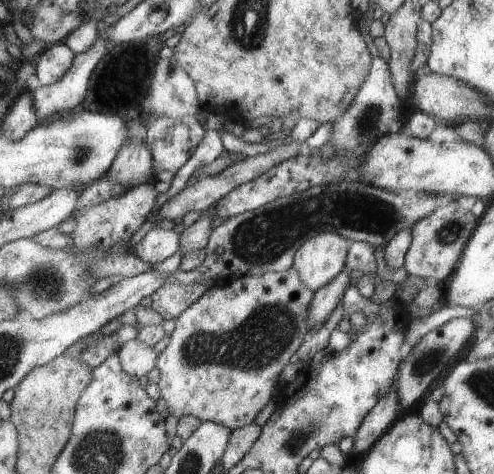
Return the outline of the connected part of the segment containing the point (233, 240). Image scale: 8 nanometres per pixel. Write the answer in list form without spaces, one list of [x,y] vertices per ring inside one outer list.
[[[357,180],[333,181],[331,185],[316,186],[305,192],[295,193],[259,207],[253,211],[238,214],[212,229],[207,256],[203,264],[189,272],[175,271],[165,277],[166,283],[203,283],[207,289],[227,285],[239,277],[255,276],[266,272],[281,273],[293,266],[293,259],[299,247],[316,234],[337,233],[353,242],[365,242],[373,246],[386,244],[409,225],[424,219],[438,208],[437,197],[425,194],[421,199],[403,198],[399,194],[364,184]]]

